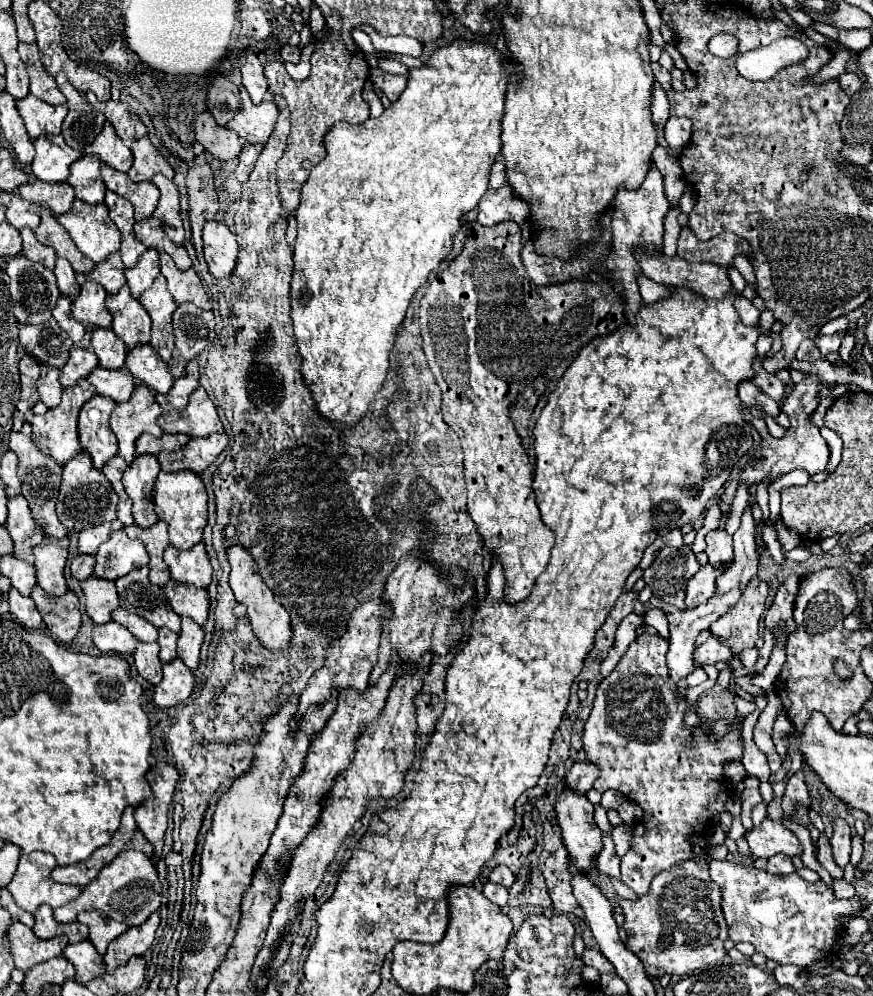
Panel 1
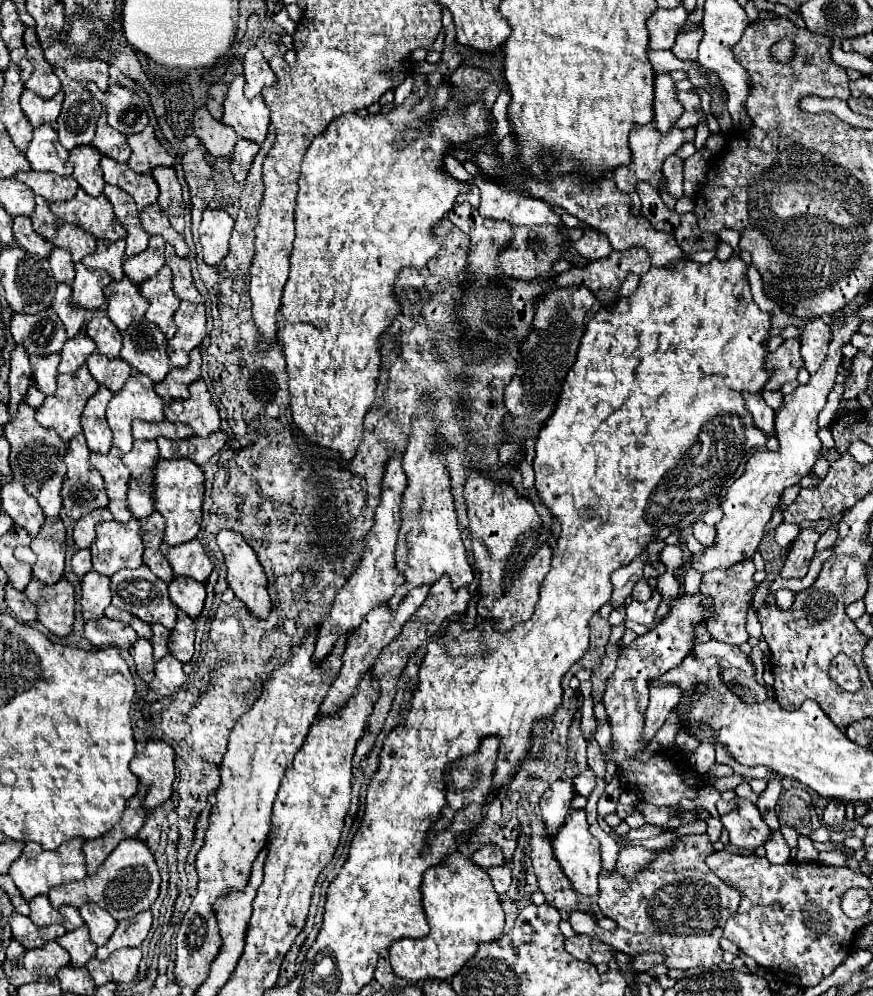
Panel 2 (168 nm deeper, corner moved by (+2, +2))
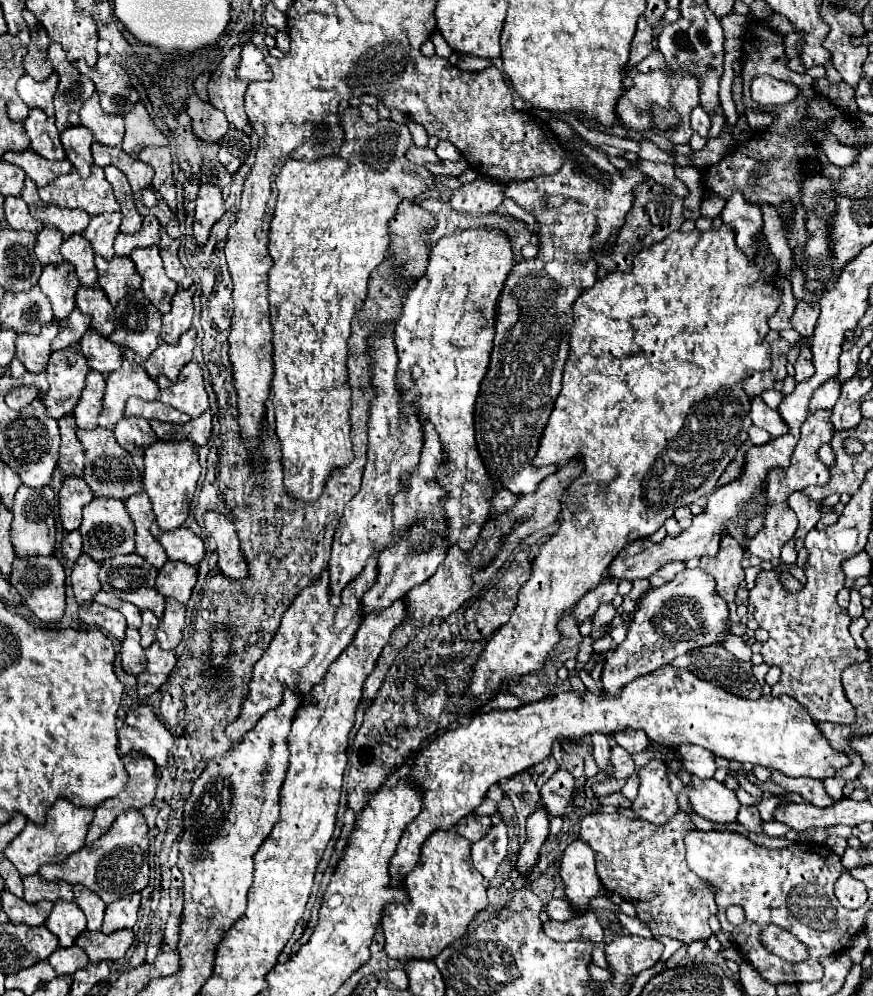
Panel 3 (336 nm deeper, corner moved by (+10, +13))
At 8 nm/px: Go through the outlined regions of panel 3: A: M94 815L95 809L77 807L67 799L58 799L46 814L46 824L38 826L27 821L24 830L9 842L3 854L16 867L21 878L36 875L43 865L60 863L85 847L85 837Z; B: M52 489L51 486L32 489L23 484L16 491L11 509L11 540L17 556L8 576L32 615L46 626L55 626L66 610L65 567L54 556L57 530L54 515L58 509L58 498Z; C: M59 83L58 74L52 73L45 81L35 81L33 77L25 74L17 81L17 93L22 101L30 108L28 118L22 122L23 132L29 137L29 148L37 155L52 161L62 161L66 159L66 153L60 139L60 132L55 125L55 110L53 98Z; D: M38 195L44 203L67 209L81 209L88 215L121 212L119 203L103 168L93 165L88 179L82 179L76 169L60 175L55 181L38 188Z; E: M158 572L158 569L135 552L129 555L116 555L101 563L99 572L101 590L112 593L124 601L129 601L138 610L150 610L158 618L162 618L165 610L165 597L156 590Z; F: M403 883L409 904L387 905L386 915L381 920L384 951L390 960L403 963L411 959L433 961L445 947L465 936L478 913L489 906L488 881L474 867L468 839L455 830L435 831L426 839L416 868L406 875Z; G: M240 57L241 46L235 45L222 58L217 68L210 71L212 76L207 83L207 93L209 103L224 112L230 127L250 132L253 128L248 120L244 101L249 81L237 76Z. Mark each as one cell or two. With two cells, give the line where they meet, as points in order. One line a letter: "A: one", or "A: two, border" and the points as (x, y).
A: one
B: two, border (53, 556), (33, 555), (23, 558), (17, 557)
C: two, border (30, 109), (37, 107), (54, 117)
D: one
E: one
F: one
G: one

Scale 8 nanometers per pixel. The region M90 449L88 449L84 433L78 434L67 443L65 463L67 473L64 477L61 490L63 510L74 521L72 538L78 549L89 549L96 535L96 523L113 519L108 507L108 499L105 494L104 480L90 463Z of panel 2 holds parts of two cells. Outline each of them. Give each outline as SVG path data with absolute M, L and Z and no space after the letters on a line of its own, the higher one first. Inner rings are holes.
M84 433L78 434L67 443L65 463L67 473L61 490L63 510L72 521L97 508L107 508L104 480L90 463Z
M97 508L74 521L72 538L78 549L89 549L96 535L96 523L113 519L107 508Z

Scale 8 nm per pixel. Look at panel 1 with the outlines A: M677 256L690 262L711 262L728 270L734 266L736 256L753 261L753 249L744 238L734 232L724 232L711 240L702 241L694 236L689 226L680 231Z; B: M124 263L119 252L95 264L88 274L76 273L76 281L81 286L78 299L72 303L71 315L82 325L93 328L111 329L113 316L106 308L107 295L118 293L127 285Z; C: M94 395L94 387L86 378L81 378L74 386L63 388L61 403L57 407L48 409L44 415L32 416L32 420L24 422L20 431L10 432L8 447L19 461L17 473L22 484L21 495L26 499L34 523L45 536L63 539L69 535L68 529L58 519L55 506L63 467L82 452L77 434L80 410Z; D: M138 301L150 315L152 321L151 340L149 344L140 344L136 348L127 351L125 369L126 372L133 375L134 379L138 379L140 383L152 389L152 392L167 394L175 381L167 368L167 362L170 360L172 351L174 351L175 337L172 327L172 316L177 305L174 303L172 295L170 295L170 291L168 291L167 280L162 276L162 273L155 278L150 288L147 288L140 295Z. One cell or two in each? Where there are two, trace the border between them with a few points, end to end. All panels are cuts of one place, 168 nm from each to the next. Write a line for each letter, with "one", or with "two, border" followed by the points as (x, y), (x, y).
A: one
B: two, border (81, 286), (88, 280), (97, 282), (107, 294)
C: two, border (29, 422), (30, 436), (33, 444), (43, 454), (48, 455), (62, 467)
D: two, border (149, 343), (158, 356), (166, 362)

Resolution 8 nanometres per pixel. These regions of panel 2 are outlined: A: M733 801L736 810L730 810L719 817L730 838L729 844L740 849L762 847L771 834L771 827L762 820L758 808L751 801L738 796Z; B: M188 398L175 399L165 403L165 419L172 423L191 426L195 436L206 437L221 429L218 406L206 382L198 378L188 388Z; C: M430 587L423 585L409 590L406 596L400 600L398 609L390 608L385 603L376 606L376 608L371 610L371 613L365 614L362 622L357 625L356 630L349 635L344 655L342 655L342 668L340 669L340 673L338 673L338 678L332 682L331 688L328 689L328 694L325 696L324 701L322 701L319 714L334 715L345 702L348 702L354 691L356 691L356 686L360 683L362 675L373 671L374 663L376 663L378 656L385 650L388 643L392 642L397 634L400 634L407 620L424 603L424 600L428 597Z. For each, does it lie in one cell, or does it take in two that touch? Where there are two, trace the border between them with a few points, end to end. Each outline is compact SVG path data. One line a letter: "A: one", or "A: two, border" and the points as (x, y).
A: one
B: one
C: one

